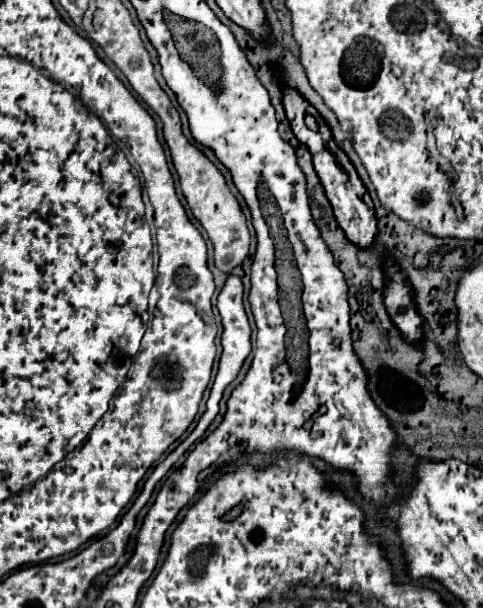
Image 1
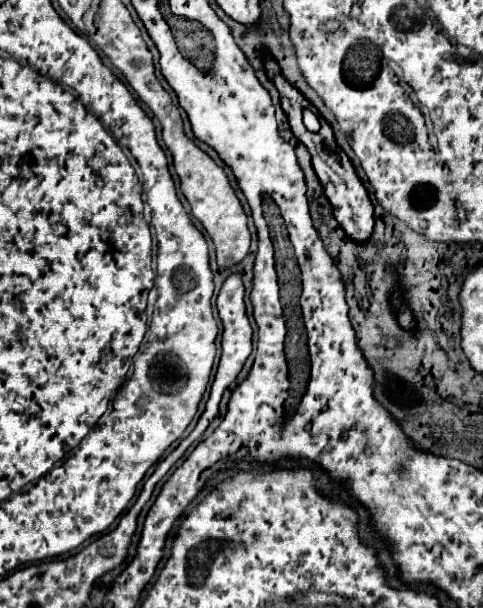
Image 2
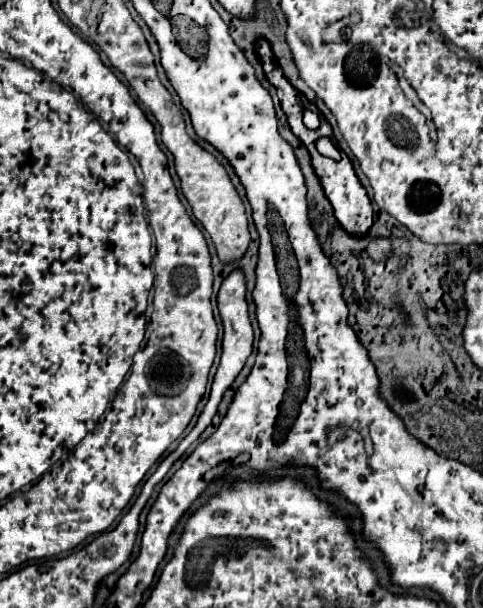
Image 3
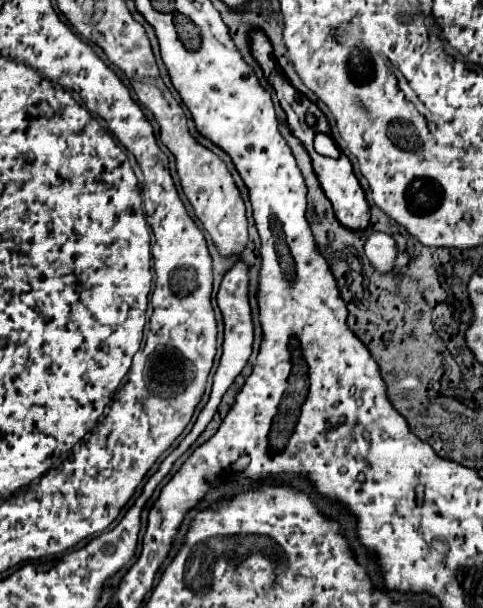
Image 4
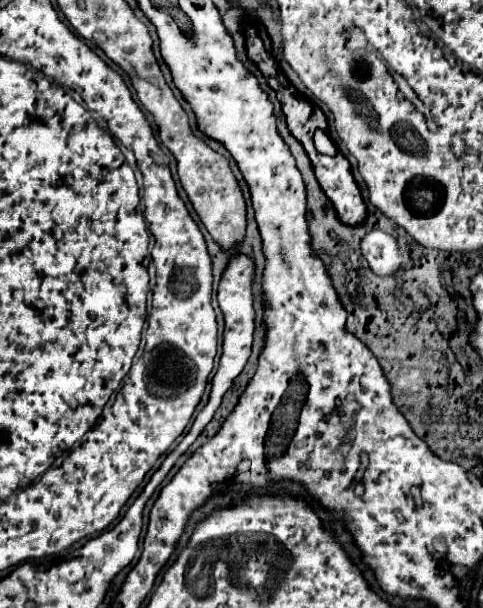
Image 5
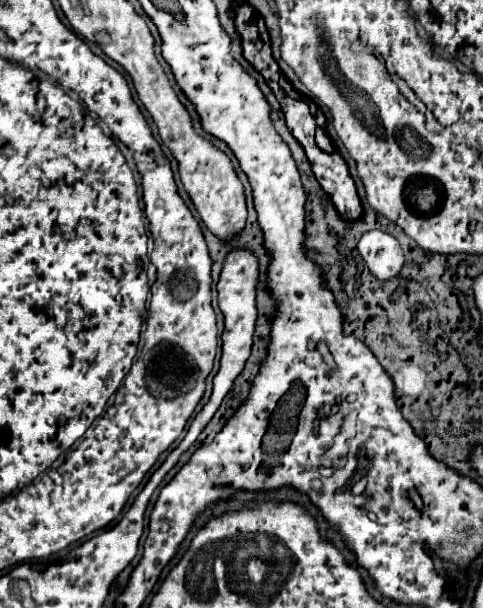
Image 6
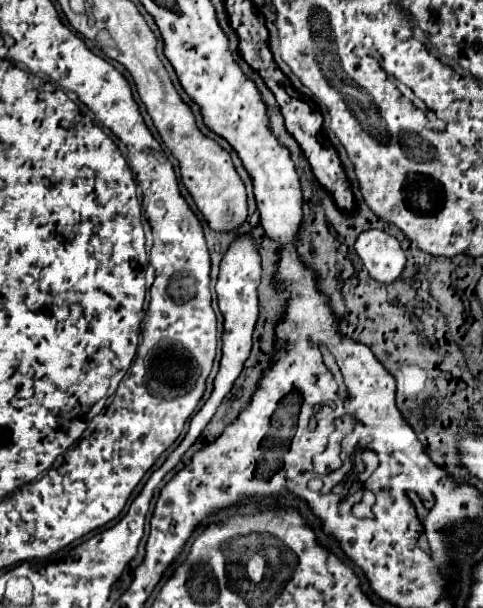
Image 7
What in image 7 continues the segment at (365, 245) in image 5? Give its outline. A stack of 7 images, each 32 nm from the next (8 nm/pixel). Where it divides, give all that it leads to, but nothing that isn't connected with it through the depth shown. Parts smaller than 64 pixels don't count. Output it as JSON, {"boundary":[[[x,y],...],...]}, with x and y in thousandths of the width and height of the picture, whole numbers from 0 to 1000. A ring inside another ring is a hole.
{"boundary":[[[791,378],[749,382],[737,391],[733,411],[758,438],[766,457],[778,464],[812,467],[832,454],[841,441],[841,421],[824,395]]]}

